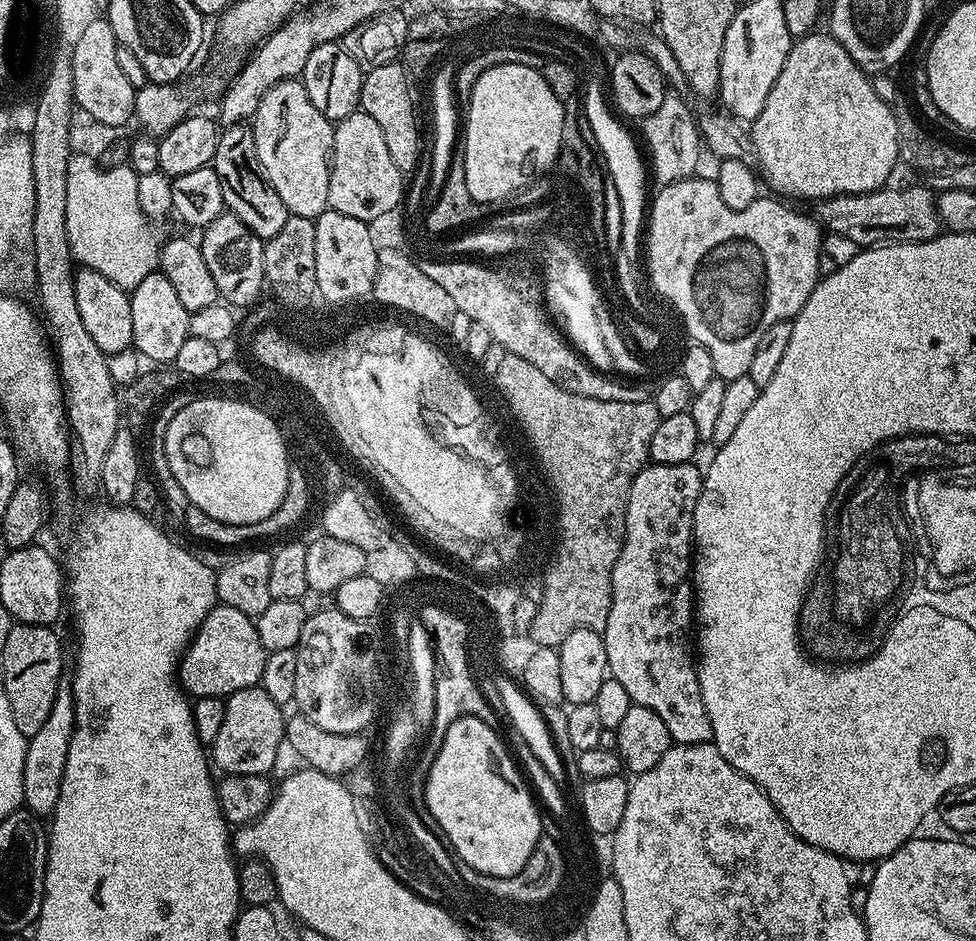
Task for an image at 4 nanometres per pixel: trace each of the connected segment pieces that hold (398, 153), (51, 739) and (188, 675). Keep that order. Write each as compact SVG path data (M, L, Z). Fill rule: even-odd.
M393 62L367 69L360 91L360 108L378 122L394 166L405 174L411 174L420 164L420 132L416 129L416 108L412 105L412 88L408 83L410 77L403 63Z
M62 682L58 686L58 694L54 698L54 706L50 706L46 722L38 730L38 734L28 737L26 766L22 766L23 807L34 816L48 818L56 809L62 786L62 770L66 768L66 750L70 750L70 738L75 729L72 685Z
M217 603L208 611L208 616L200 624L200 629L192 637L192 642L178 665L178 679L181 688L189 697L218 696L227 698L238 690L257 687L261 683L263 666L266 665L269 653L265 652L258 638L255 619L242 610L234 610L234 606Z

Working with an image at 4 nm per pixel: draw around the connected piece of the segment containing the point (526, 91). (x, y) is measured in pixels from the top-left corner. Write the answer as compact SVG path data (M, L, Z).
M496 64L482 73L478 82L474 82L466 103L468 121L465 119L462 124L462 163L466 166L466 186L479 204L491 206L495 200L508 200L511 197L510 190L516 185L533 182L544 176L542 170L552 161L564 105L554 90L550 90L542 72L521 64Z

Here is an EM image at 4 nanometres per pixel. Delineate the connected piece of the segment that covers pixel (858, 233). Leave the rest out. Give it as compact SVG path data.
M885 186L877 192L831 196L815 205L814 216L825 229L856 246L875 246L906 240L932 240L941 235L942 225L936 213L936 197L931 187Z

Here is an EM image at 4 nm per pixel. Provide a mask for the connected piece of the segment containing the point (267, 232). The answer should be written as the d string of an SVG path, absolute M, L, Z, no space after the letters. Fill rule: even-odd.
M247 123L229 124L221 131L218 150L214 154L210 167L218 174L218 182L222 182L225 209L234 213L255 236L265 241L274 238L274 234L282 230L282 225L286 222L289 213L282 198L278 198L278 193L274 191L274 186L270 186L270 182L264 177L262 162L258 162L258 146L254 146L254 134Z

